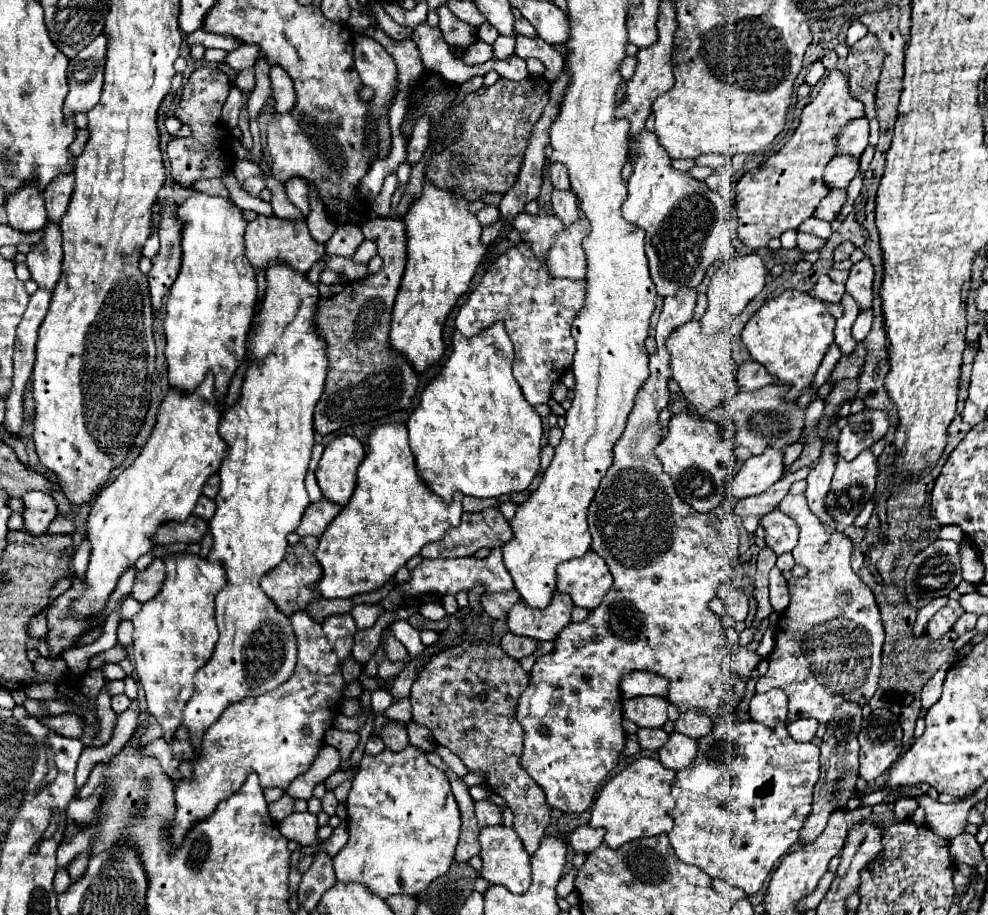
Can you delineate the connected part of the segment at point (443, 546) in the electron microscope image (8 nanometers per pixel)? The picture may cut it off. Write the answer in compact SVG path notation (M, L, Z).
M486 508L480 512L464 512L462 520L456 528L450 528L444 538L426 544L420 550L422 558L460 558L460 556L472 556L480 548L500 548L508 540L512 540L512 528L510 522L502 516L500 508Z

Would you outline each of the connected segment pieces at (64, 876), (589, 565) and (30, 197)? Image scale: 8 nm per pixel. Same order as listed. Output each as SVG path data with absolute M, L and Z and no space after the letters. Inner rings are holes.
M58 870L56 876L54 876L54 890L56 890L56 894L66 892L66 888L68 888L70 882L72 882L72 880L70 880L68 870Z
M590 550L582 558L568 560L560 564L558 572L558 590L570 594L574 606L594 610L600 606L604 594L612 586L612 574L608 572L606 562Z
M28 182L22 188L18 188L12 196L6 200L6 212L8 212L8 224L22 232L36 232L44 228L46 224L46 208L44 208L44 196L36 182Z

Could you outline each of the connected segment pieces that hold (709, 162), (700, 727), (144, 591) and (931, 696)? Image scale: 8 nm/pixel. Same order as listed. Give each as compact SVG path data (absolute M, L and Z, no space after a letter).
M706 154L706 156L698 156L694 162L696 162L696 166L708 166L708 168L716 170L716 168L724 166L728 160L720 154Z
M696 708L688 710L688 712L680 712L678 720L674 722L676 732L682 732L682 734L696 738L696 740L700 736L706 736L712 730L712 726L714 726L714 720L704 716L702 712L696 712Z
M156 558L146 570L136 574L134 586L132 586L132 598L136 598L138 602L146 602L150 600L162 586L162 580L166 576L166 568L164 562L160 558Z
M944 664L944 666L932 676L932 680L928 680L928 684L924 686L924 690L922 690L922 708L930 708L930 706L934 704L934 700L940 698L940 694L942 694L942 682L944 682L944 678L946 678L948 668L950 668L950 666Z

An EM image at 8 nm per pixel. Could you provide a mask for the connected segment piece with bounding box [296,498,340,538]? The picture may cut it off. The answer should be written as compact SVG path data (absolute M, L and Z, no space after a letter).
M322 498L320 502L314 502L306 508L300 526L296 528L298 536L316 536L320 538L322 532L326 530L326 526L332 522L332 518L340 512L340 506Z

